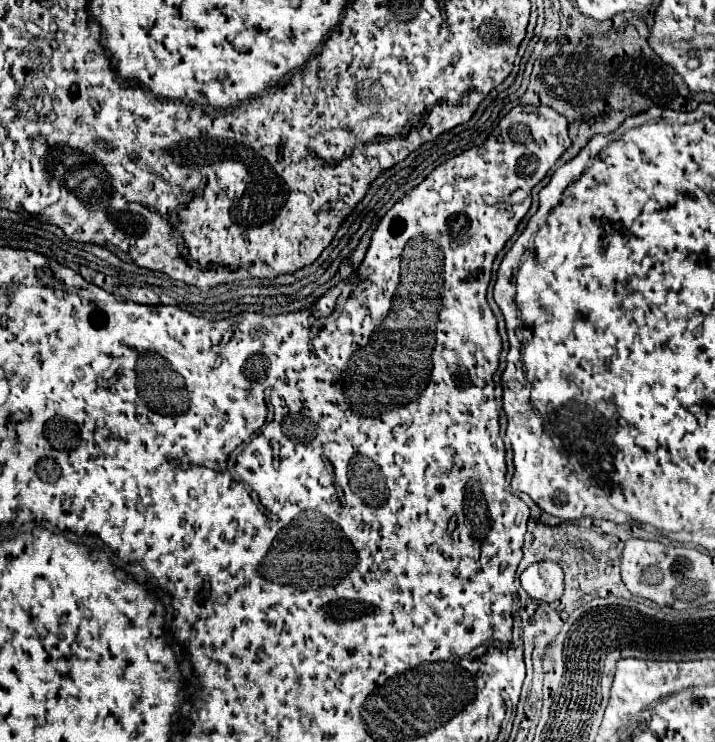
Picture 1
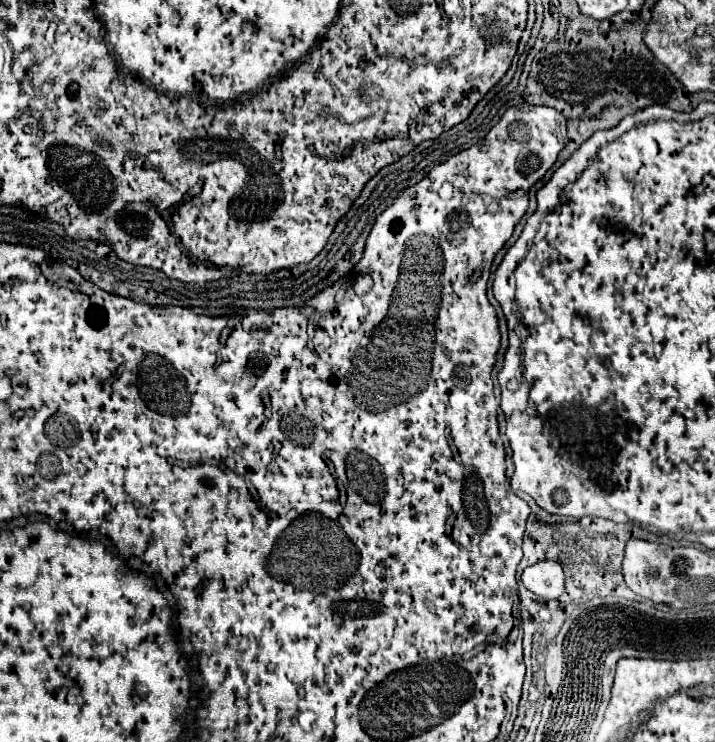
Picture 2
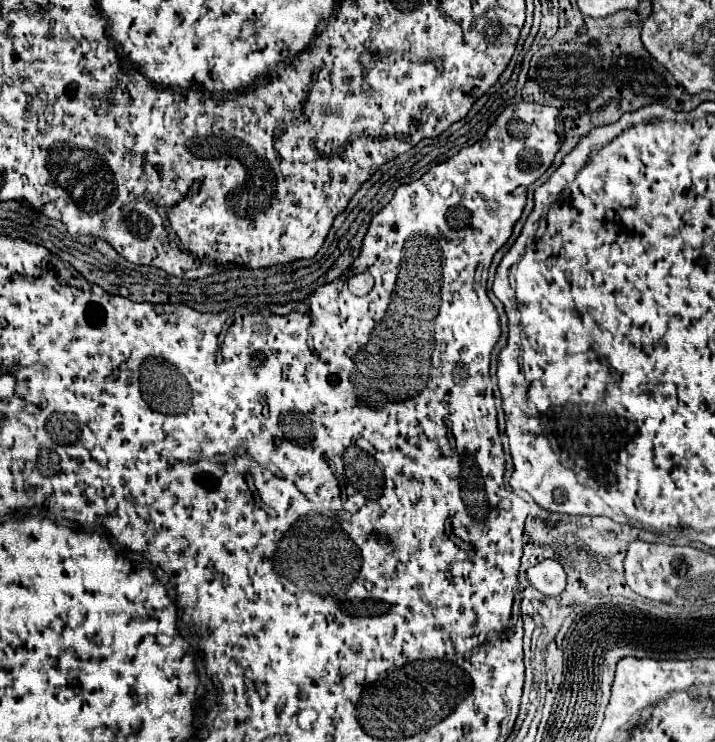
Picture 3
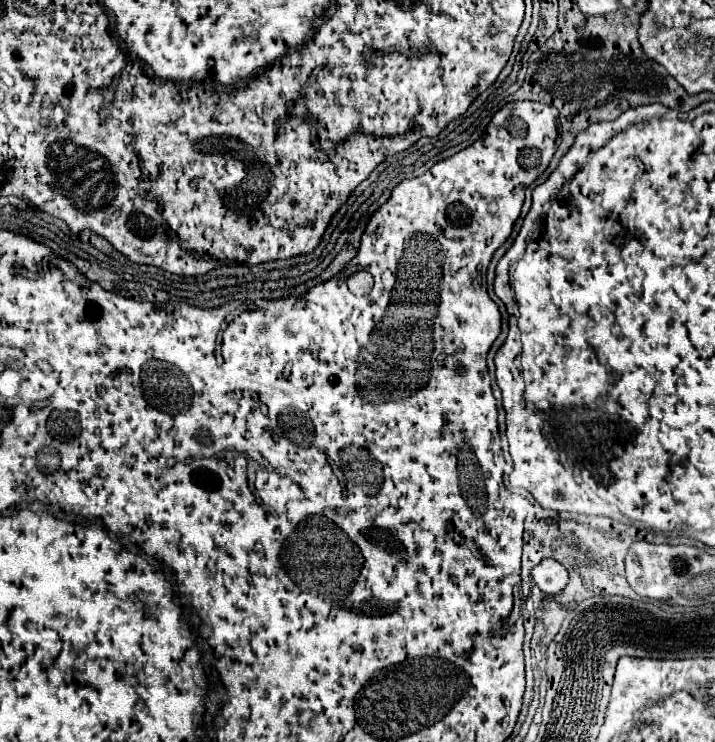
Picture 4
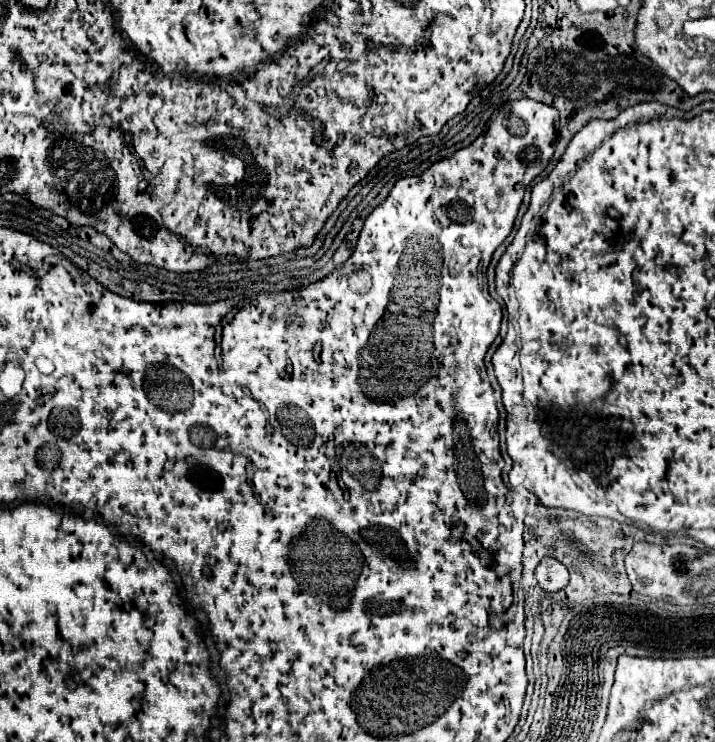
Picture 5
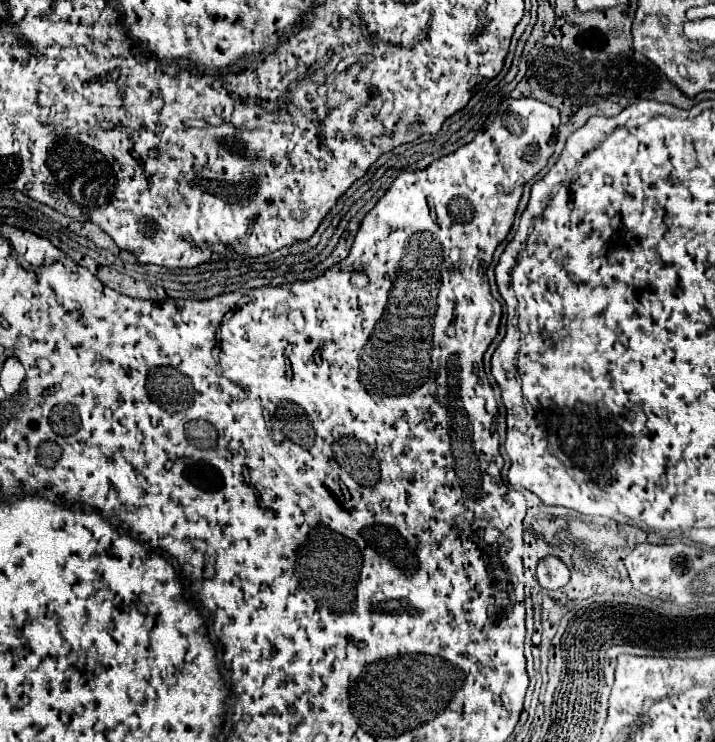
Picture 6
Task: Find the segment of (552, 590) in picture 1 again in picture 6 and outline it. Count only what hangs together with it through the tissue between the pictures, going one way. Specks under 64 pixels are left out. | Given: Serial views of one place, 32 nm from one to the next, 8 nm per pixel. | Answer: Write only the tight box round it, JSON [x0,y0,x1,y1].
[536,556,570,590]

